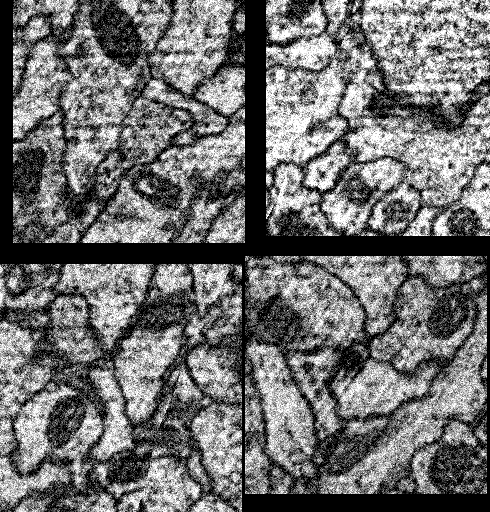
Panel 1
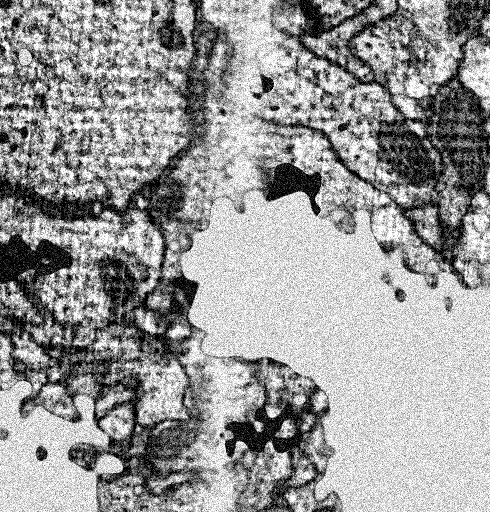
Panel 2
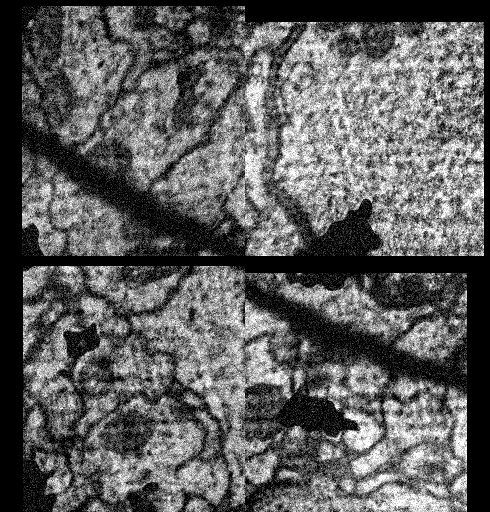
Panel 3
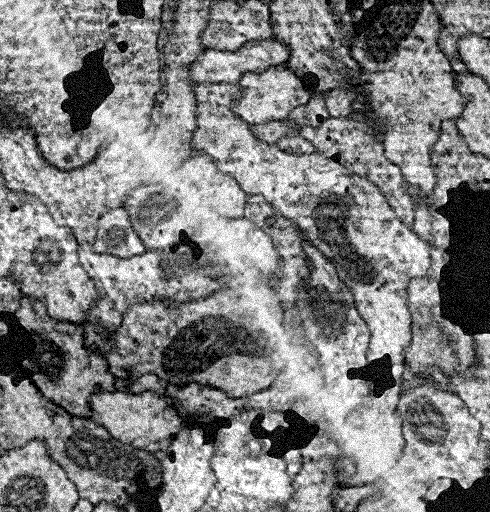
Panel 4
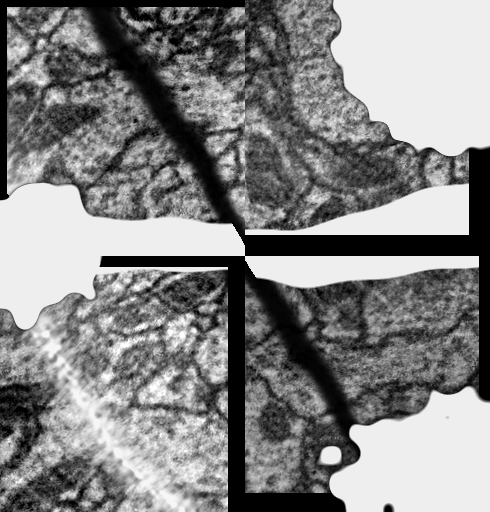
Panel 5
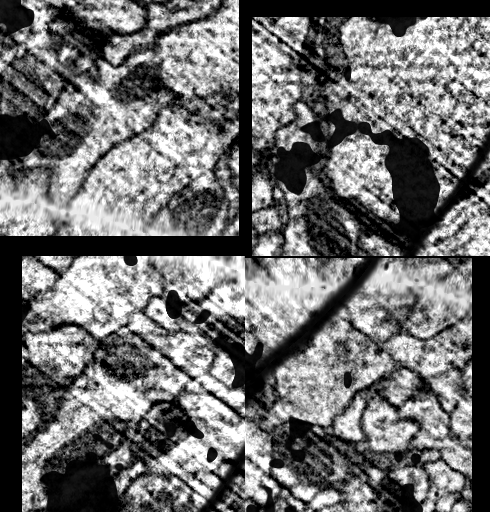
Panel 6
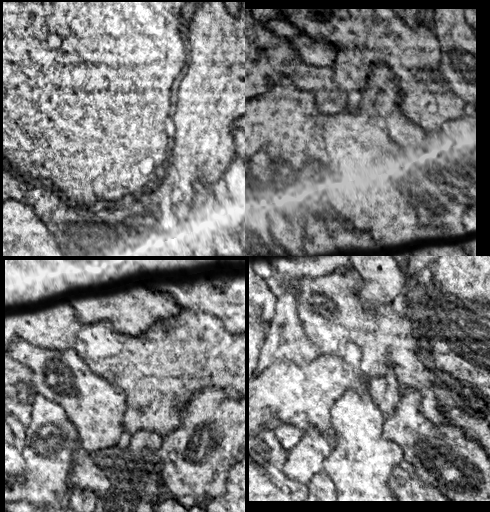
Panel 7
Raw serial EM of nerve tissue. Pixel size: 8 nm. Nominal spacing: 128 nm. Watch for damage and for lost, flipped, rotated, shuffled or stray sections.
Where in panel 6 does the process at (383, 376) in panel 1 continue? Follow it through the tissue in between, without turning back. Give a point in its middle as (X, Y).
(181, 438)

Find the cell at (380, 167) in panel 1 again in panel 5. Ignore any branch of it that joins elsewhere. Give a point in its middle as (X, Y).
(264, 183)

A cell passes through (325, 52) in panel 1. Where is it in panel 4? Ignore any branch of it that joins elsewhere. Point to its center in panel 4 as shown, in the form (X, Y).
(211, 67)

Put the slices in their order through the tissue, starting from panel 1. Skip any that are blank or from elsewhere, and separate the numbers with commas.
1, 4, 7, 5, 6, 2, 3

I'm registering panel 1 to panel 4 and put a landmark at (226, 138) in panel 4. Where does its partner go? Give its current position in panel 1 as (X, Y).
(285, 123)

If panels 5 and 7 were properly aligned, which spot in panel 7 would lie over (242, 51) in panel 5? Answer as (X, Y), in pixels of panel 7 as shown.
(240, 60)

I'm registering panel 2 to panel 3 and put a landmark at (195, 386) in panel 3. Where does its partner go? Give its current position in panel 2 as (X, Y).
(321, 399)

